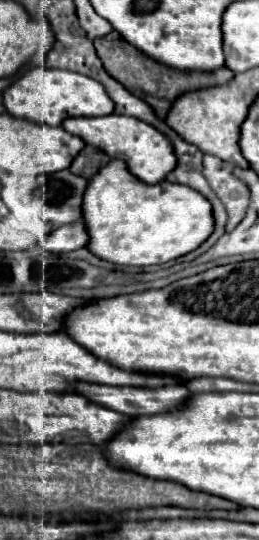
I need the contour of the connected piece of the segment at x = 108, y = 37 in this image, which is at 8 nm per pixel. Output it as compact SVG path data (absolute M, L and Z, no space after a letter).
M111 30L109 34L105 34L101 38L95 38L93 44L95 44L95 50L97 50L103 66L107 68L107 72L115 80L119 80L131 94L135 94L137 98L143 98L147 104L151 104L151 108L157 112L159 118L167 116L171 104L175 102L175 98L179 94L189 92L189 90L197 90L197 88L219 86L219 84L225 84L233 78L233 74L231 74L231 70L227 70L227 66L221 66L219 70L213 70L211 74L203 74L203 72L197 72L197 70L181 72L181 70L175 70L171 66L165 66L165 64L149 58L147 54L139 52L125 38L121 38L121 34L117 30Z

